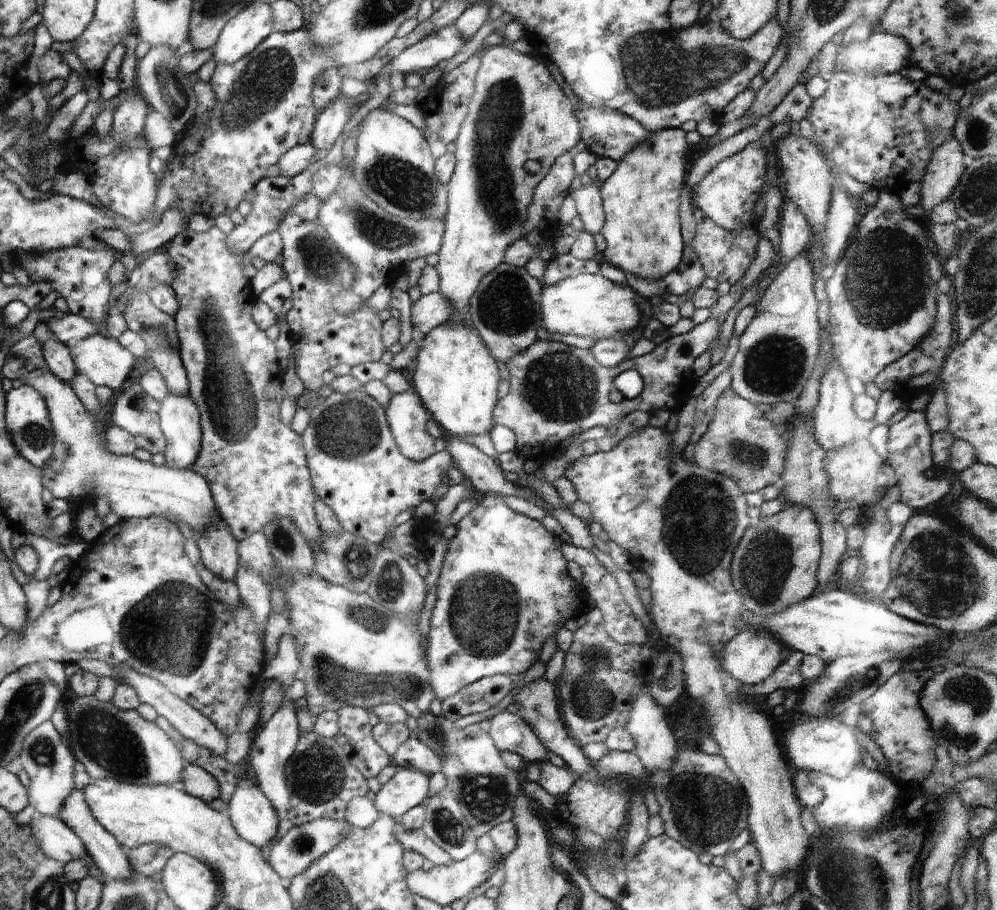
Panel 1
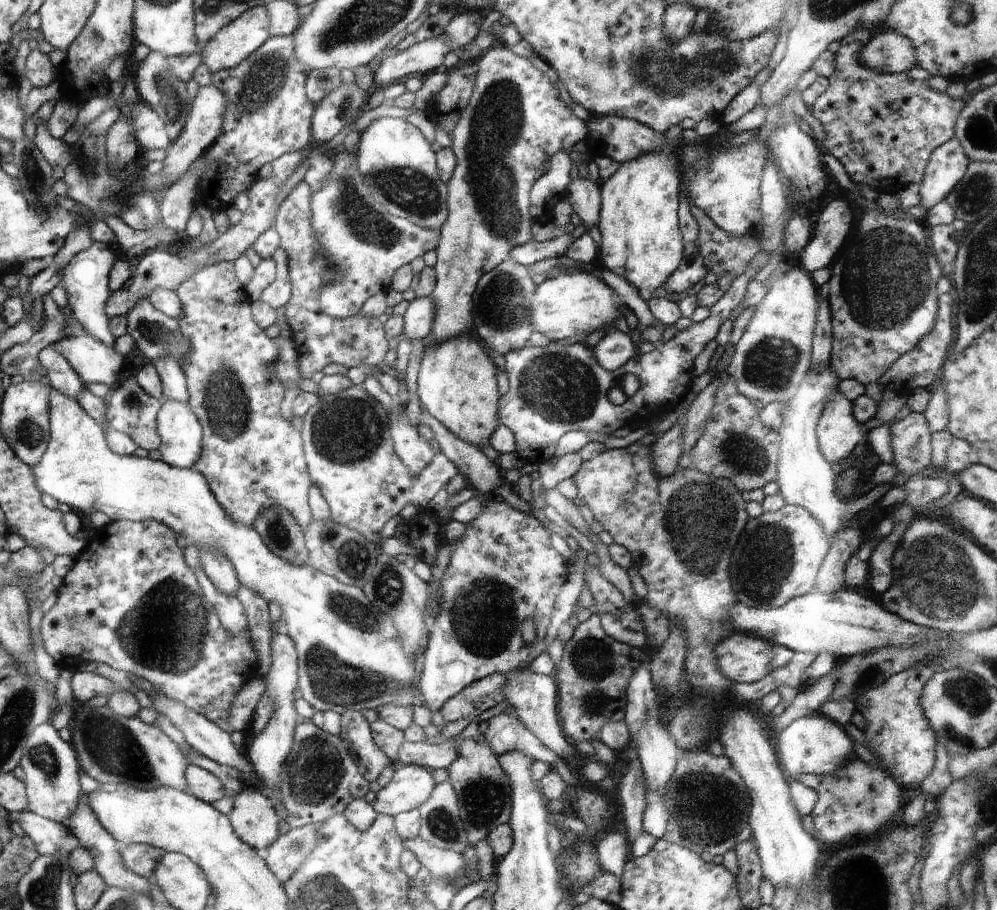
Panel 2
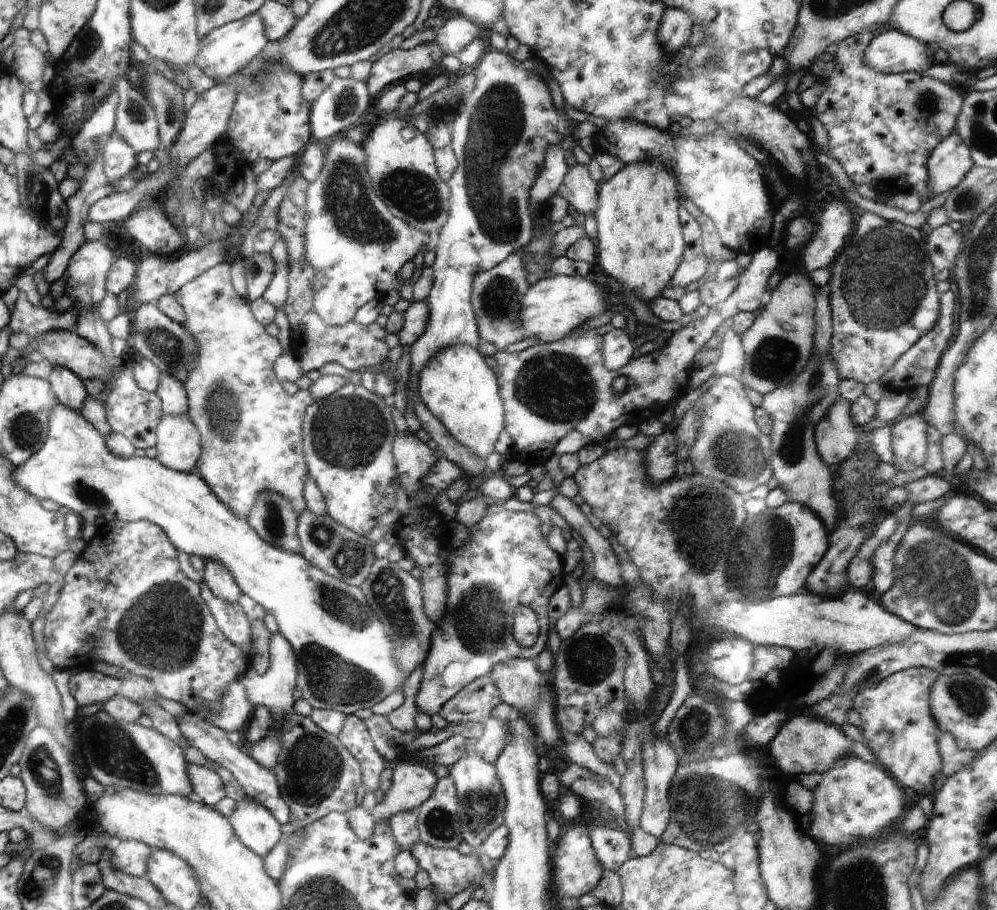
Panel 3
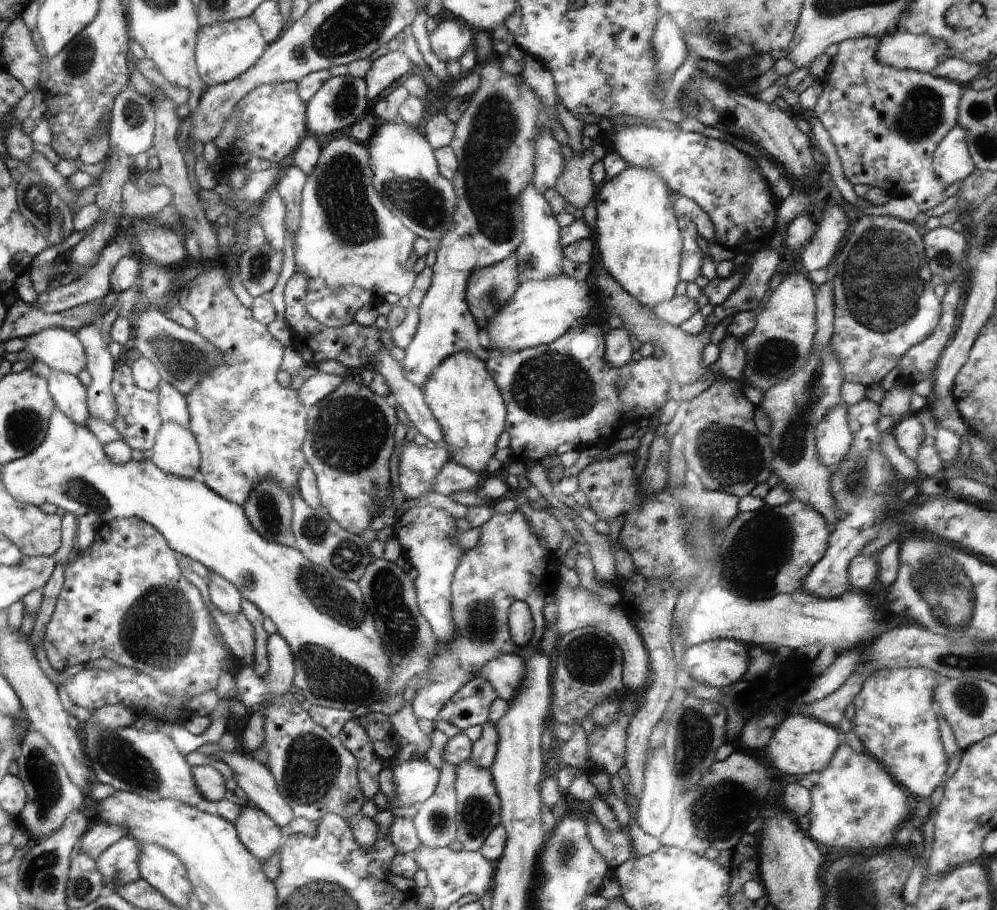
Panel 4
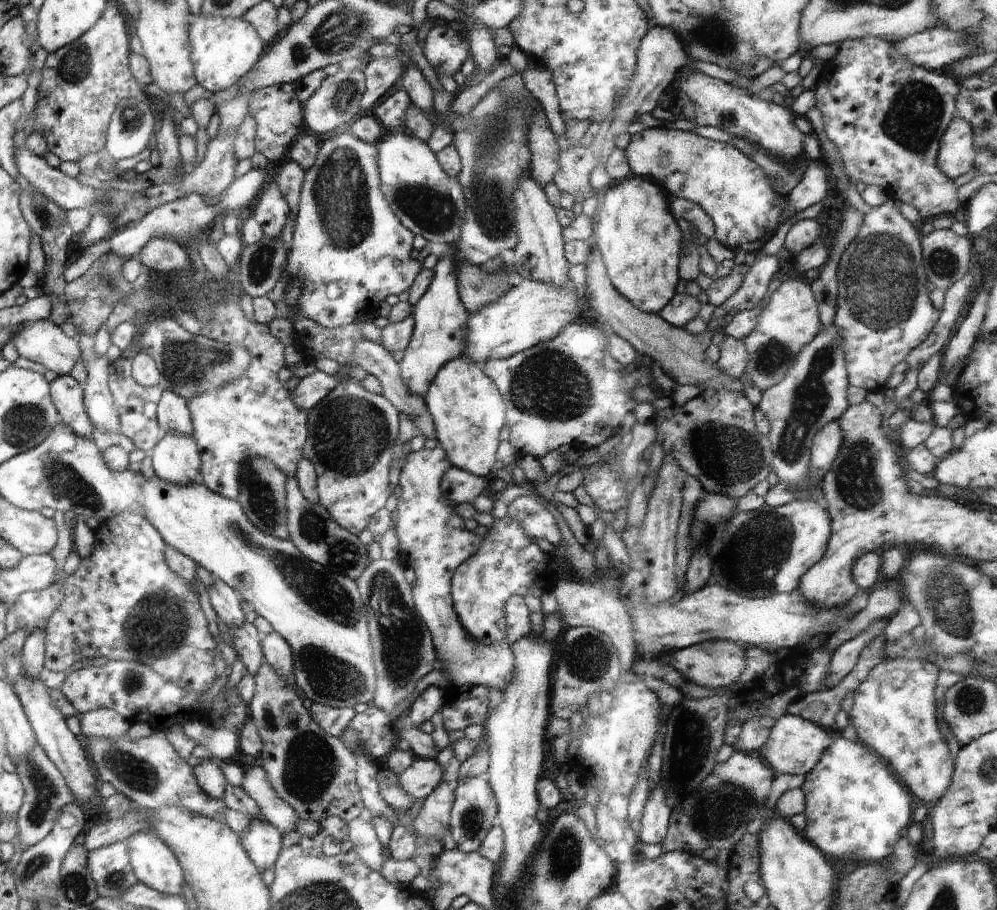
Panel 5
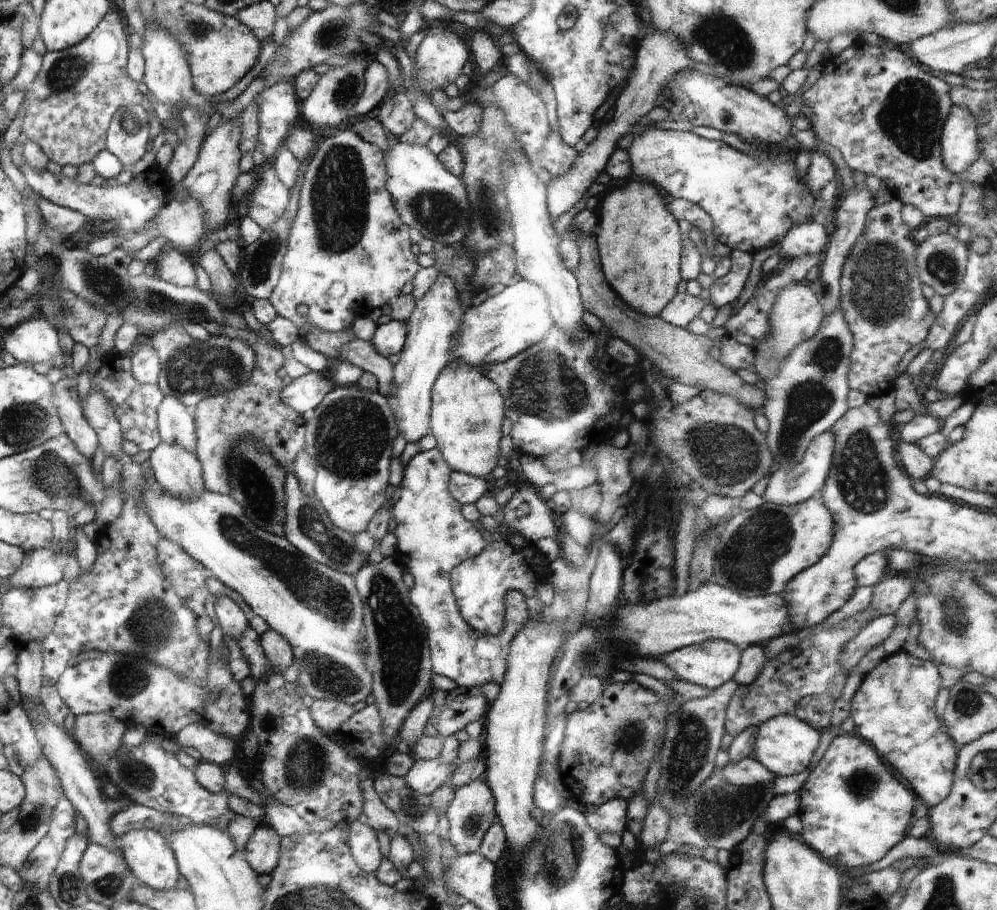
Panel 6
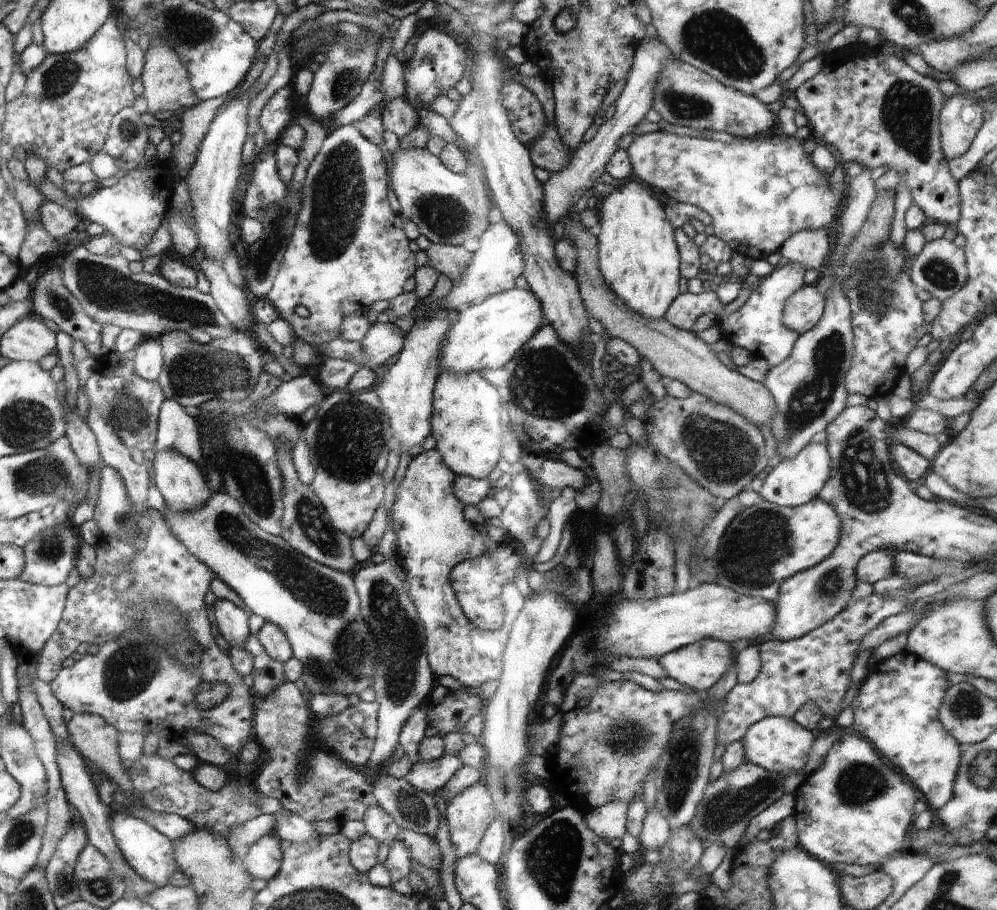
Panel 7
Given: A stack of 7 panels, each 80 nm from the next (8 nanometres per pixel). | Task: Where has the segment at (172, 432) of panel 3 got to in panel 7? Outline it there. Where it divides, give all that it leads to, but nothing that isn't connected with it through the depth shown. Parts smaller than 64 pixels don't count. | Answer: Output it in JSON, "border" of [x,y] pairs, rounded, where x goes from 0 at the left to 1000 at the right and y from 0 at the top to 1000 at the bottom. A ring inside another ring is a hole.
{"border":[[[175,493],[156,496],[153,505],[154,526],[156,533],[170,559],[176,562],[193,560],[207,554],[213,544],[206,519],[191,502],[177,497]]]}

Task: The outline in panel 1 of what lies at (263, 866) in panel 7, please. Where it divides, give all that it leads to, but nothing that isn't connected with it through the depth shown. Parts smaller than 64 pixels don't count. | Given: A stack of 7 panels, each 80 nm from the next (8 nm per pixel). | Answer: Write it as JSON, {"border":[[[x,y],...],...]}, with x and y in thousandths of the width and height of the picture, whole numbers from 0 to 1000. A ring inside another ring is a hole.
{"border":[[[247,855],[230,881],[229,897],[243,923],[262,934],[268,933],[279,914],[277,890],[258,862]]]}

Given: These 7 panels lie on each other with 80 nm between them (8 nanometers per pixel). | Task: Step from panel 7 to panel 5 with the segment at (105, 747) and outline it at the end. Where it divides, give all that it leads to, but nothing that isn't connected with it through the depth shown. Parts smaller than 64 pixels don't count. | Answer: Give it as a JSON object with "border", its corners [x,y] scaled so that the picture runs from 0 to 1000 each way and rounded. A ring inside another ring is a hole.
{"border":[[[94,779],[83,784],[79,789],[82,809],[87,813],[89,811],[115,812],[132,798],[132,793],[112,779]]]}

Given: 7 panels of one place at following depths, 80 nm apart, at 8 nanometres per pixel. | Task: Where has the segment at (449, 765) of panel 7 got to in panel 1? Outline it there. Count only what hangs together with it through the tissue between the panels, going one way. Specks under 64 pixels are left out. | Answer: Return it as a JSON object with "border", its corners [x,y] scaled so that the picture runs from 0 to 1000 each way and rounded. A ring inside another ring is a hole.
{"border":[[[402,844],[383,863],[378,877],[403,899],[410,889],[427,882],[429,868],[431,853],[413,844]]]}

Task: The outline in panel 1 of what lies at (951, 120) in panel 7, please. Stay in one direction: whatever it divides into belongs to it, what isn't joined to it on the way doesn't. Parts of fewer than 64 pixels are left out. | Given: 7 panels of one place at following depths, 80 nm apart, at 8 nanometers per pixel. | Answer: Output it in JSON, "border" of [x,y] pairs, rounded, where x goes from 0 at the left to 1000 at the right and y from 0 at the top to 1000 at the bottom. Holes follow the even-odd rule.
{"border":[[[953,154],[943,158],[937,167],[935,167],[935,173],[931,178],[931,181],[928,186],[928,192],[924,199],[924,209],[923,209],[923,227],[928,231],[930,236],[931,233],[935,232],[943,222],[951,220],[957,204],[961,202],[961,198],[965,195],[965,189],[967,189],[967,180],[965,176],[967,169],[961,154]]]}

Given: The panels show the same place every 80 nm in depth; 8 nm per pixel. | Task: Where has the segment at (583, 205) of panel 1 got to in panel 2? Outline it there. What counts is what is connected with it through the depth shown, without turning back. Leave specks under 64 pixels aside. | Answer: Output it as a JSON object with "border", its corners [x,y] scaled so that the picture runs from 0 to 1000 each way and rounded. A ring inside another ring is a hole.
{"border":[[[581,196],[572,200],[570,212],[567,214],[575,233],[586,243],[588,252],[600,247],[603,224],[601,204],[602,200]]]}

